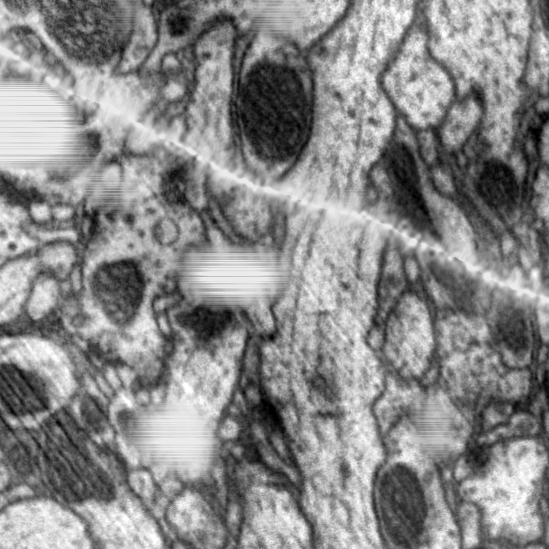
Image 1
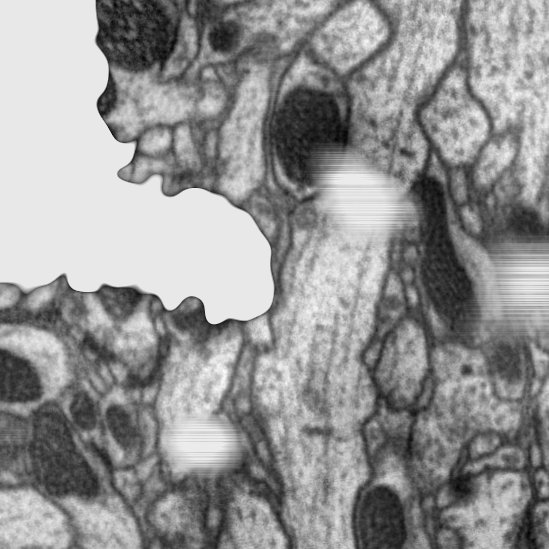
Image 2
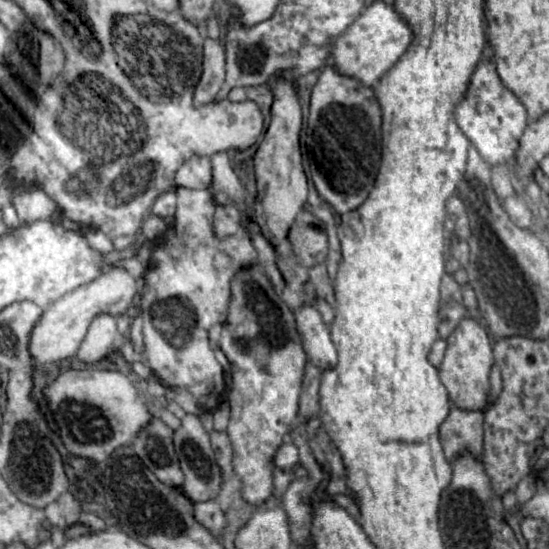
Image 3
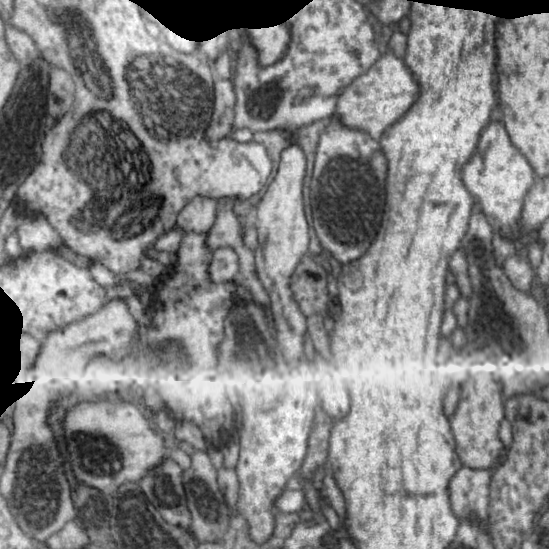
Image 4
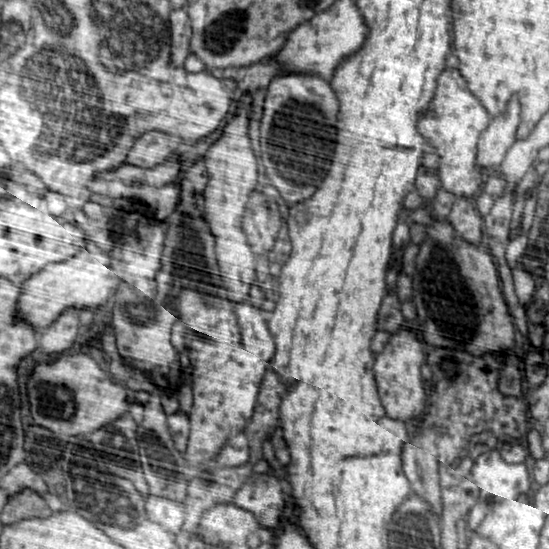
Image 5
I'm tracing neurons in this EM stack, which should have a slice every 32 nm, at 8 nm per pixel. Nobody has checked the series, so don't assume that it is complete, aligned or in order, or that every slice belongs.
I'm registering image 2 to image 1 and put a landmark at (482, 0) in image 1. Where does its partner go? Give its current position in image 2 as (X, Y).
(525, 42)

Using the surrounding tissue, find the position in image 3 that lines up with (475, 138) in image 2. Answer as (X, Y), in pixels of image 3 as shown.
(511, 129)

